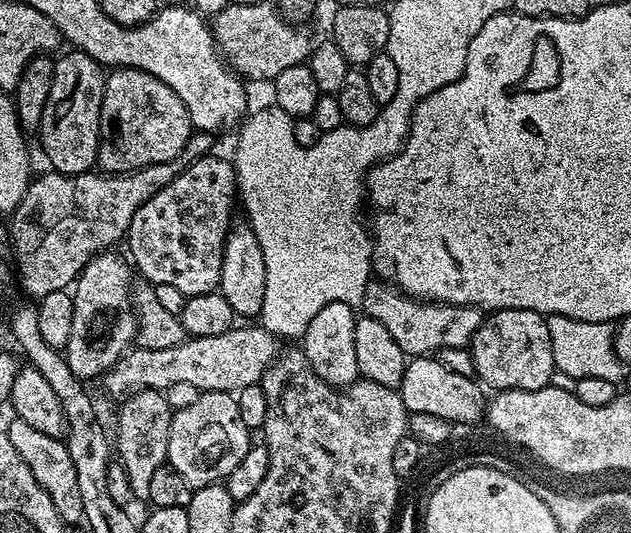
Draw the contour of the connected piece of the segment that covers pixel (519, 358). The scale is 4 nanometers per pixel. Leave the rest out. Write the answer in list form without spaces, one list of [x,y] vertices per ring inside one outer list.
[[[496,309],[488,312],[480,323],[479,329],[475,332],[475,338],[470,343],[471,359],[475,368],[474,376],[478,378],[484,386],[492,385],[492,390],[502,391],[504,389],[520,389],[521,391],[537,391],[538,389],[548,388],[552,384],[551,376],[556,376],[557,370],[553,363],[553,343],[549,343],[549,327],[547,317],[541,313],[534,313],[528,309]]]

